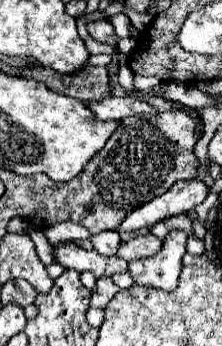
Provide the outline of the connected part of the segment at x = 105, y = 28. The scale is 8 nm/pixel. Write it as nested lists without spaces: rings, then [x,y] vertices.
[[[105,20],[89,22],[89,24],[87,24],[87,30],[89,30],[89,34],[91,34],[95,40],[99,40],[99,42],[103,42],[103,44],[113,44],[113,46],[115,46],[115,44],[119,42],[119,36],[115,34],[111,22],[105,22]]]

